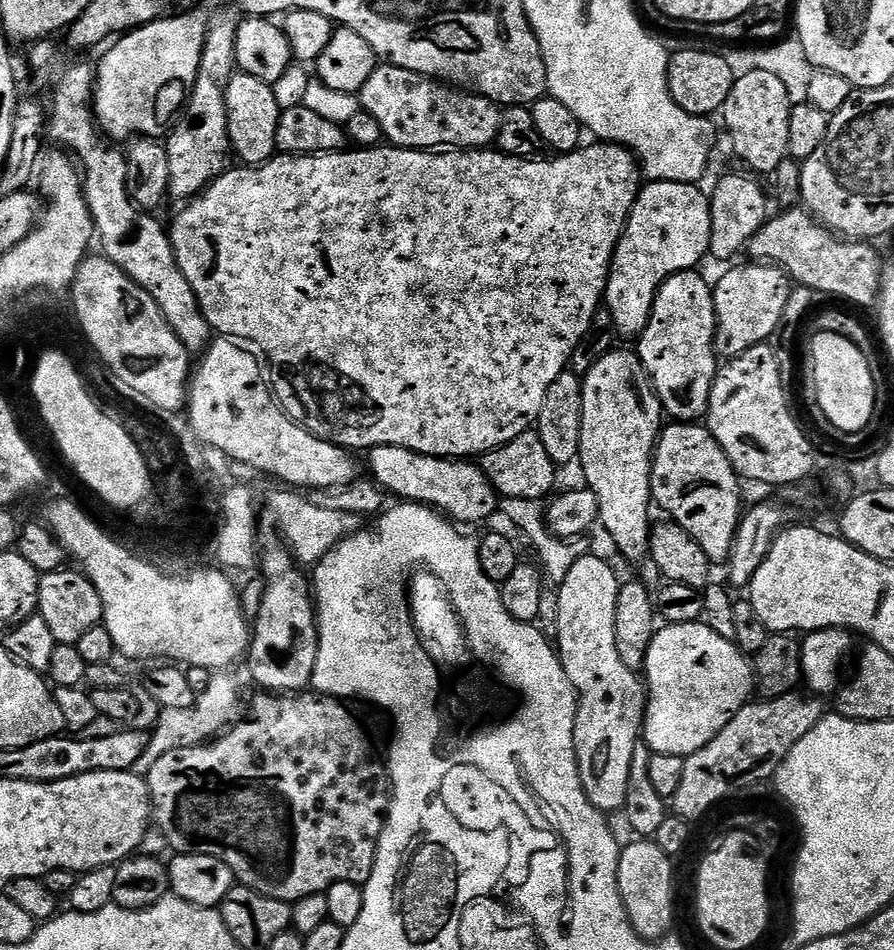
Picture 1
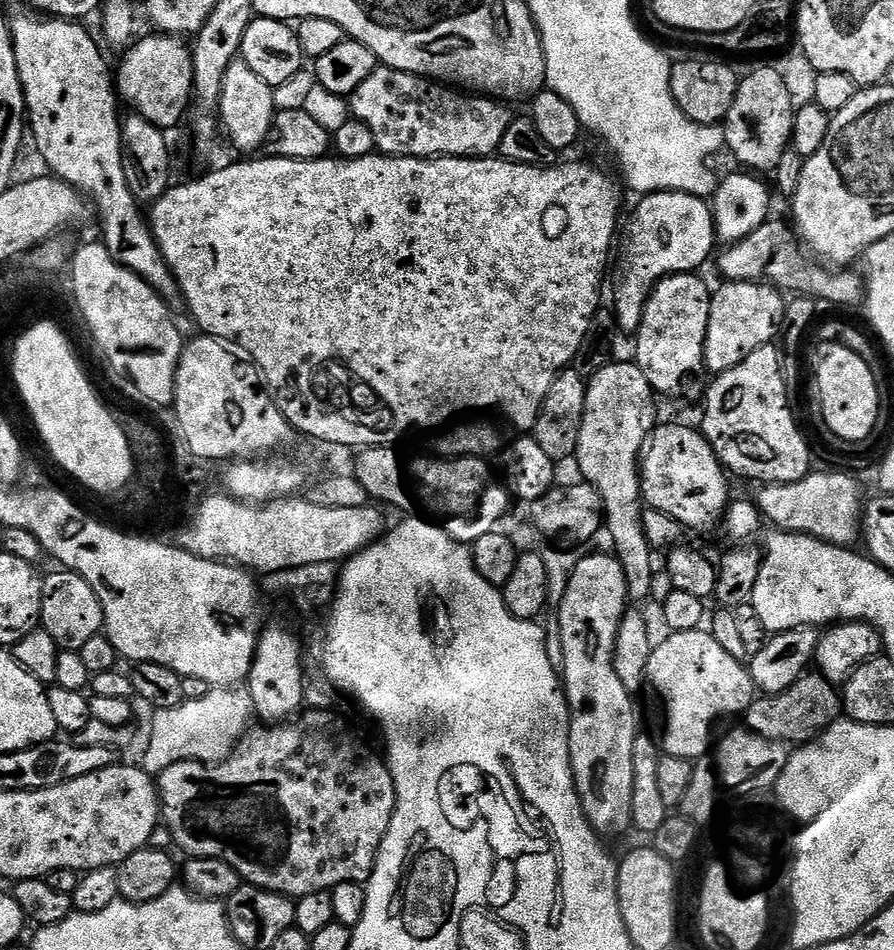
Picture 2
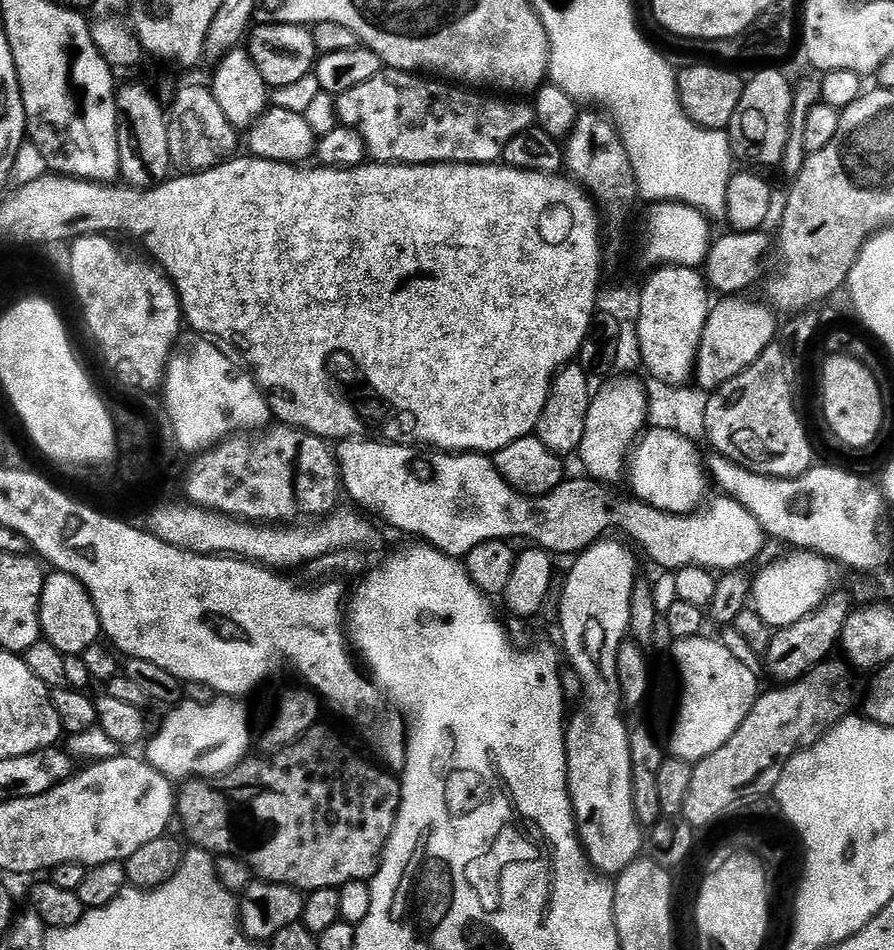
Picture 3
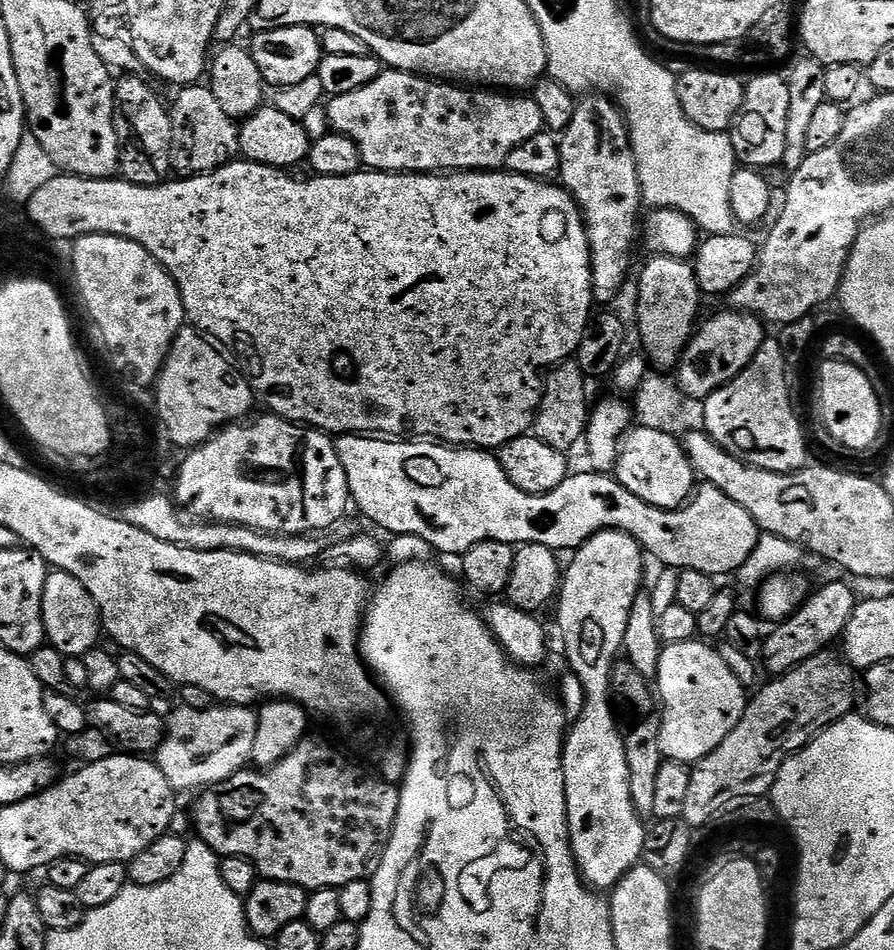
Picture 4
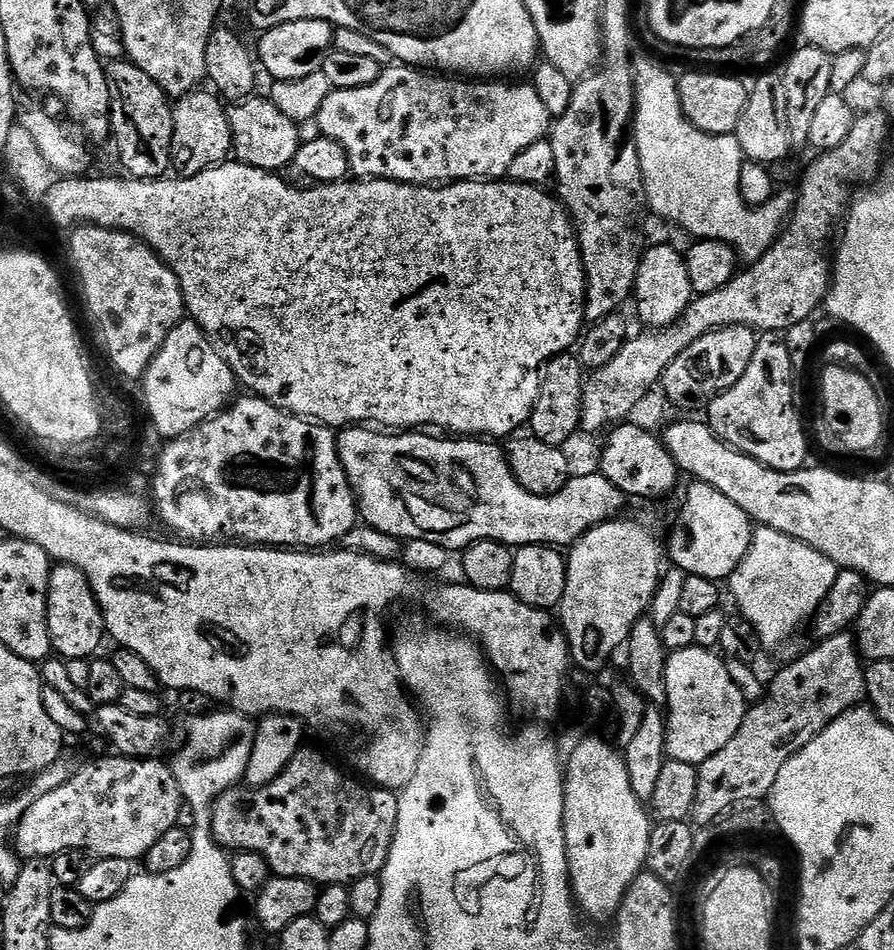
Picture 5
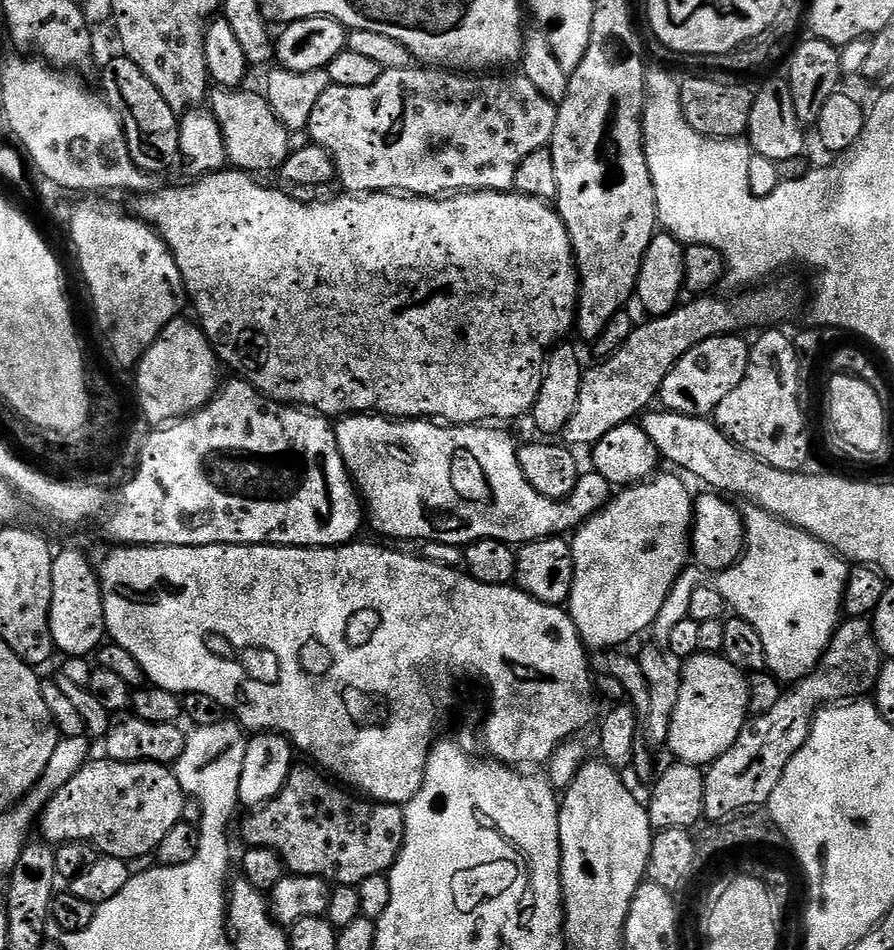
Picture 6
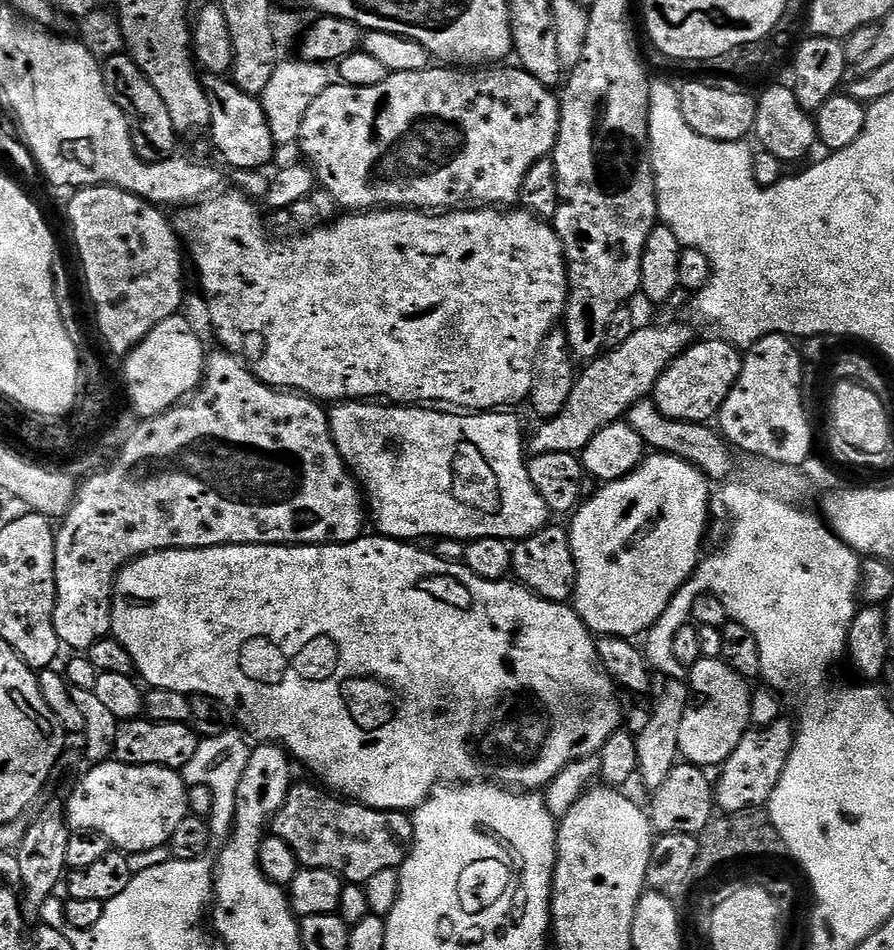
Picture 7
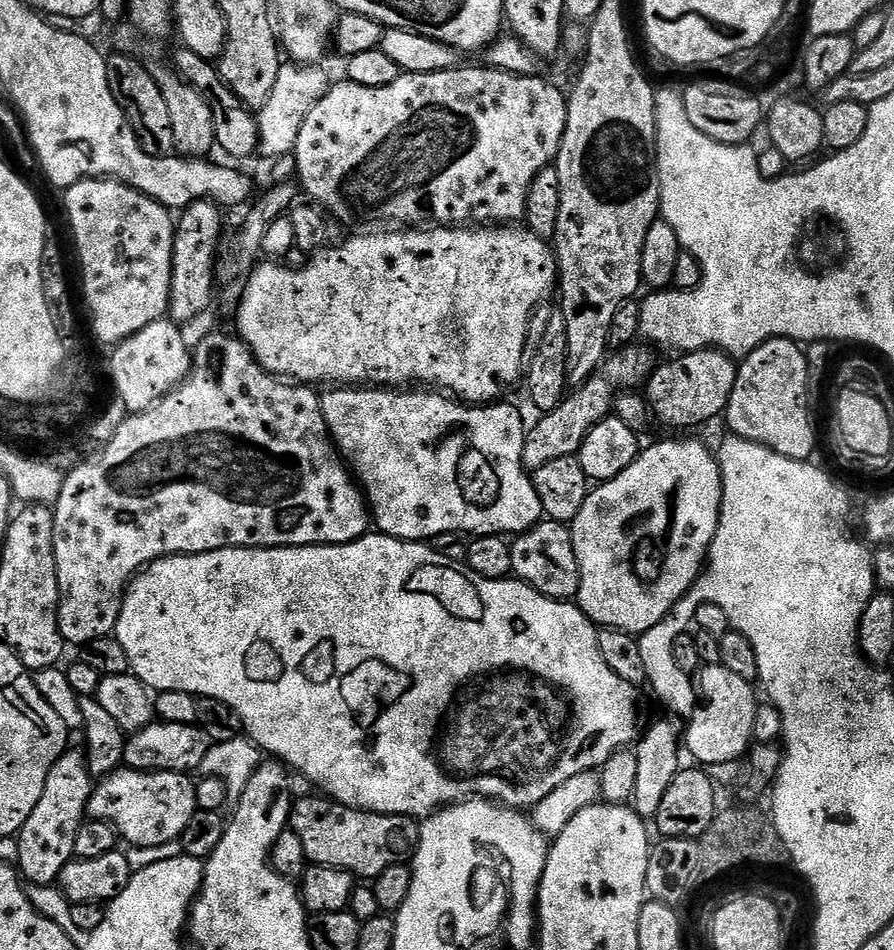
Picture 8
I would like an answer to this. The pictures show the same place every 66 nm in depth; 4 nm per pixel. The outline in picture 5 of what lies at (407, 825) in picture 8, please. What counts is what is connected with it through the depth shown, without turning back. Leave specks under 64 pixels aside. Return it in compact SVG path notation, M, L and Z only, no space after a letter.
M301 747L300 752L294 754L290 766L286 766L274 782L261 788L237 786L223 792L212 805L213 838L225 850L262 854L273 876L302 878L317 886L351 885L363 876L379 876L396 839L399 795L390 788L369 787L355 775L347 776L334 761L308 747Z

